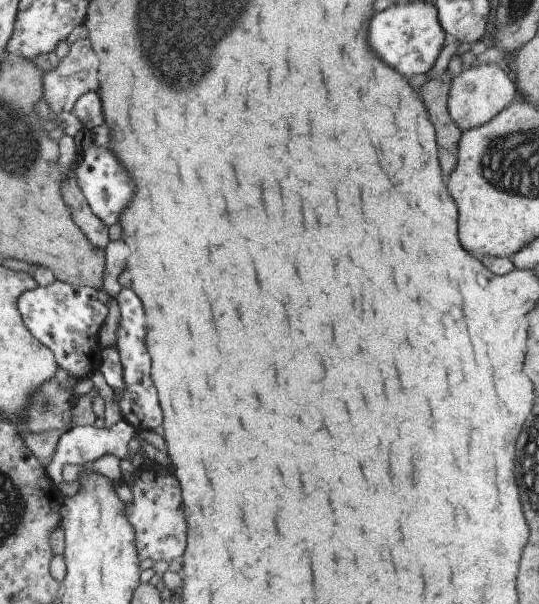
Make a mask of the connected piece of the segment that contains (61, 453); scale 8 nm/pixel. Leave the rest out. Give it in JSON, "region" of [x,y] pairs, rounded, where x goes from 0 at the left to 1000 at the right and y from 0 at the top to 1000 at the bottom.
{"region":[[[232,694],[208,704],[204,710],[182,710],[182,707],[173,704],[141,705],[111,725],[95,768],[89,768],[85,773],[87,785],[111,806],[119,796],[115,793],[115,780],[119,780],[122,770],[160,770],[160,767],[171,767],[171,763],[186,760],[197,750],[208,752],[221,760],[230,760],[230,757],[243,758],[249,773],[260,781],[271,772],[282,773],[288,767],[273,753],[260,757],[254,748],[245,750],[241,747],[241,730],[245,730],[245,724],[250,724],[252,714],[254,710]]]}

